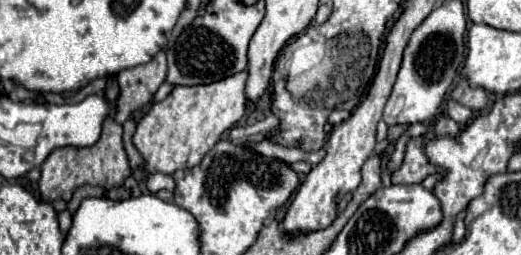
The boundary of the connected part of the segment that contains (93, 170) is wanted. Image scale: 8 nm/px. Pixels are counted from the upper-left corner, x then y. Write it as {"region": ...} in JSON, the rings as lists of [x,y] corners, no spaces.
{"region":[[[108,117],[104,121],[102,137],[100,137],[100,141],[96,145],[84,147],[84,149],[74,149],[74,147],[56,149],[42,163],[40,171],[42,171],[42,177],[38,181],[38,189],[40,189],[40,195],[42,195],[44,203],[52,203],[56,199],[70,201],[72,193],[80,185],[100,185],[106,191],[110,191],[114,187],[122,187],[124,181],[132,173],[130,165],[128,165],[126,151],[122,147],[122,125],[118,125],[114,119]]]}

